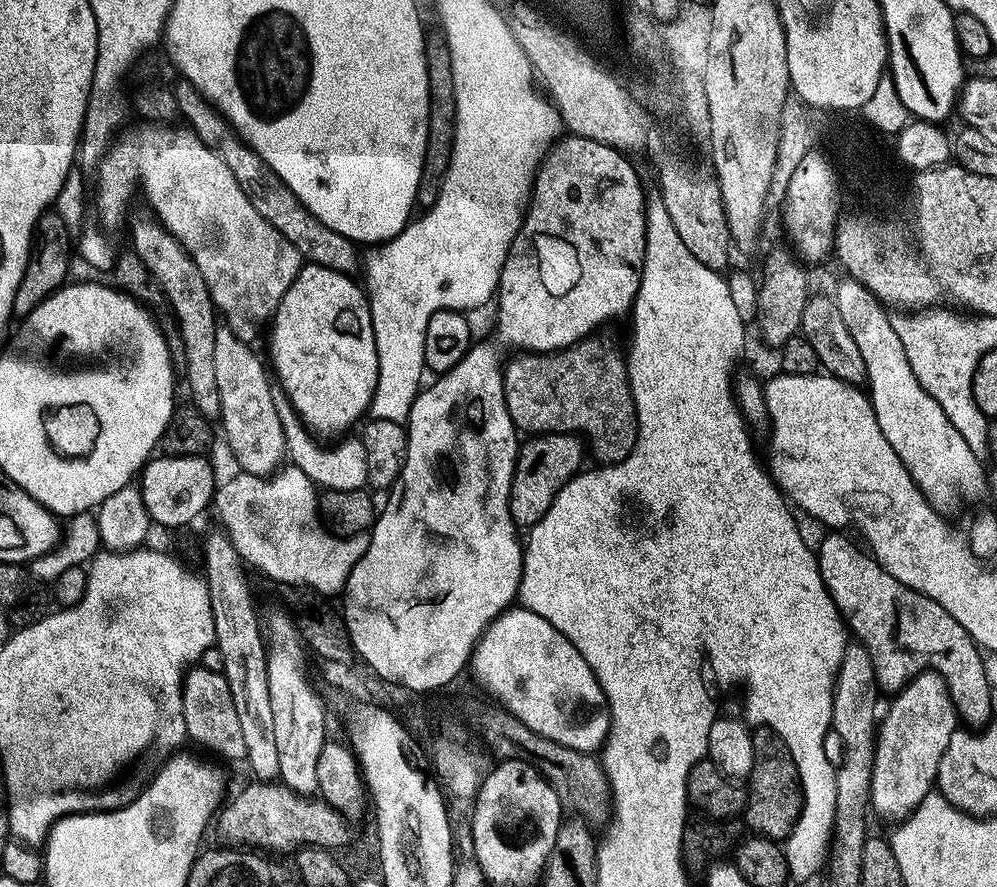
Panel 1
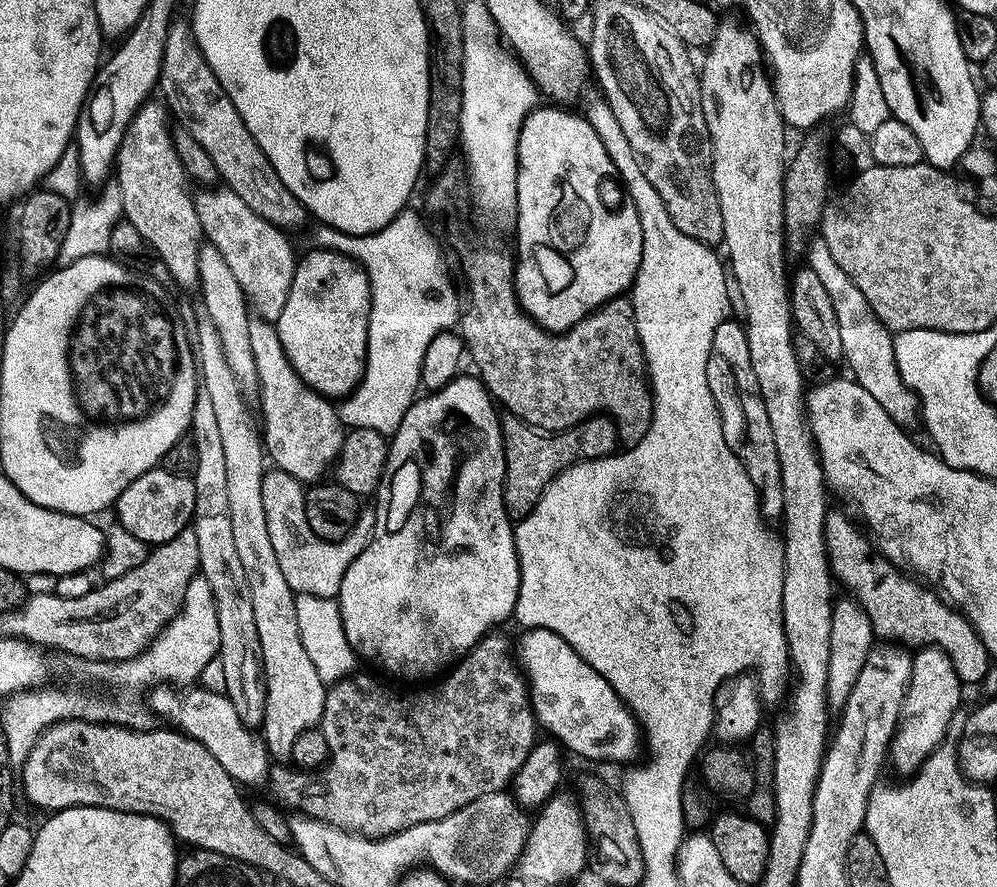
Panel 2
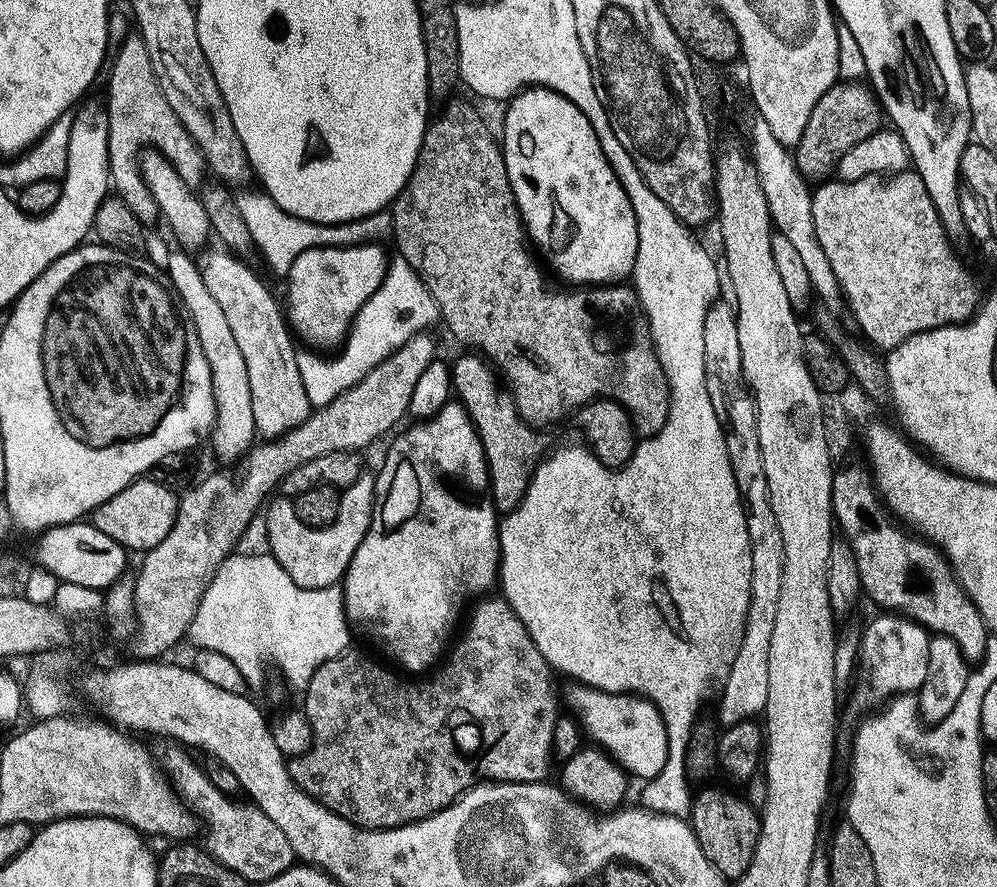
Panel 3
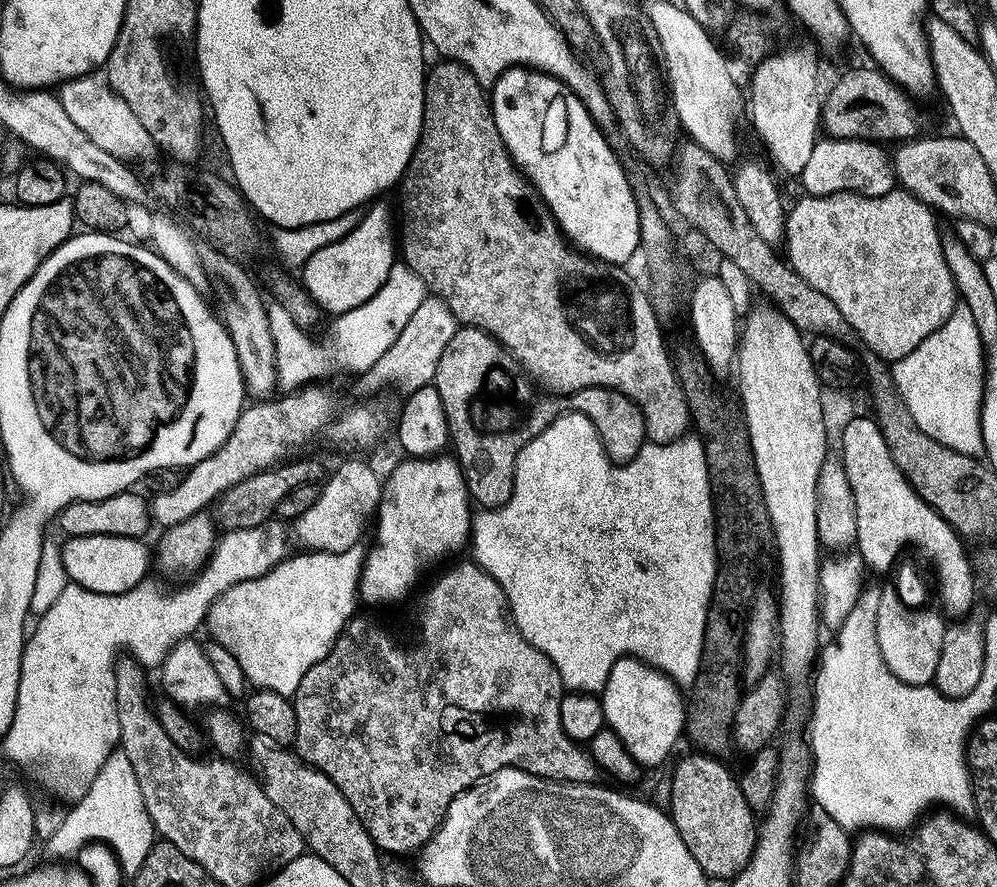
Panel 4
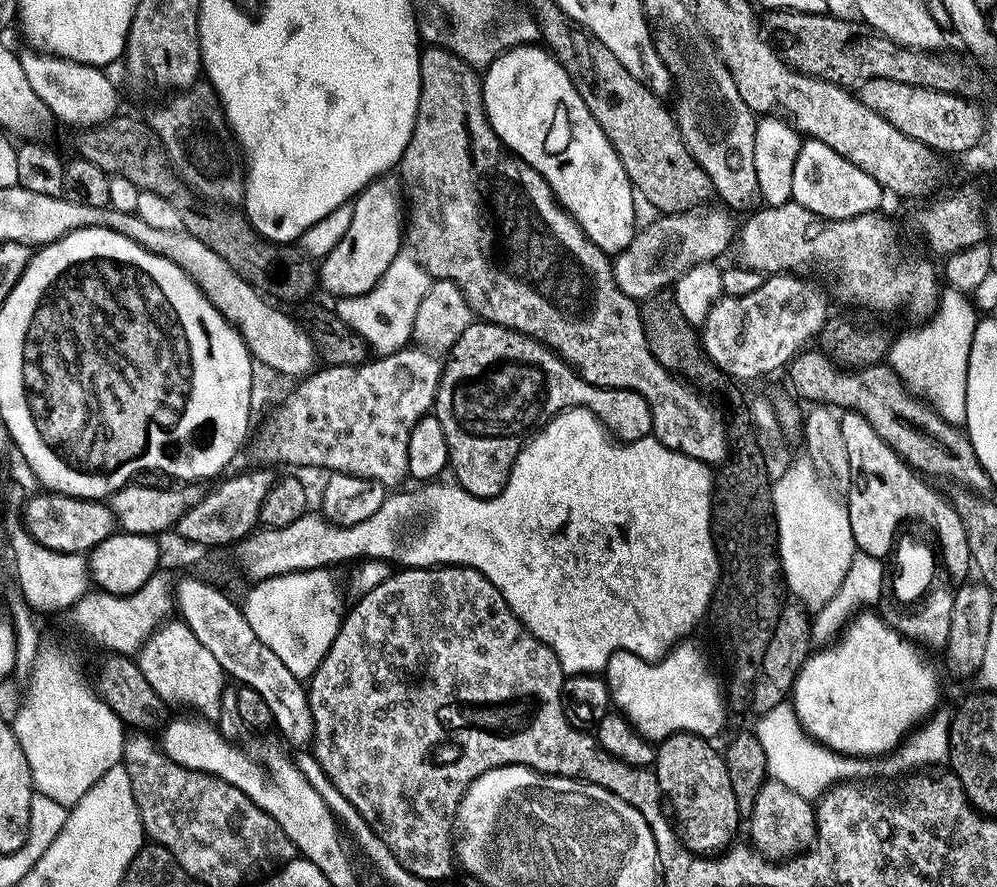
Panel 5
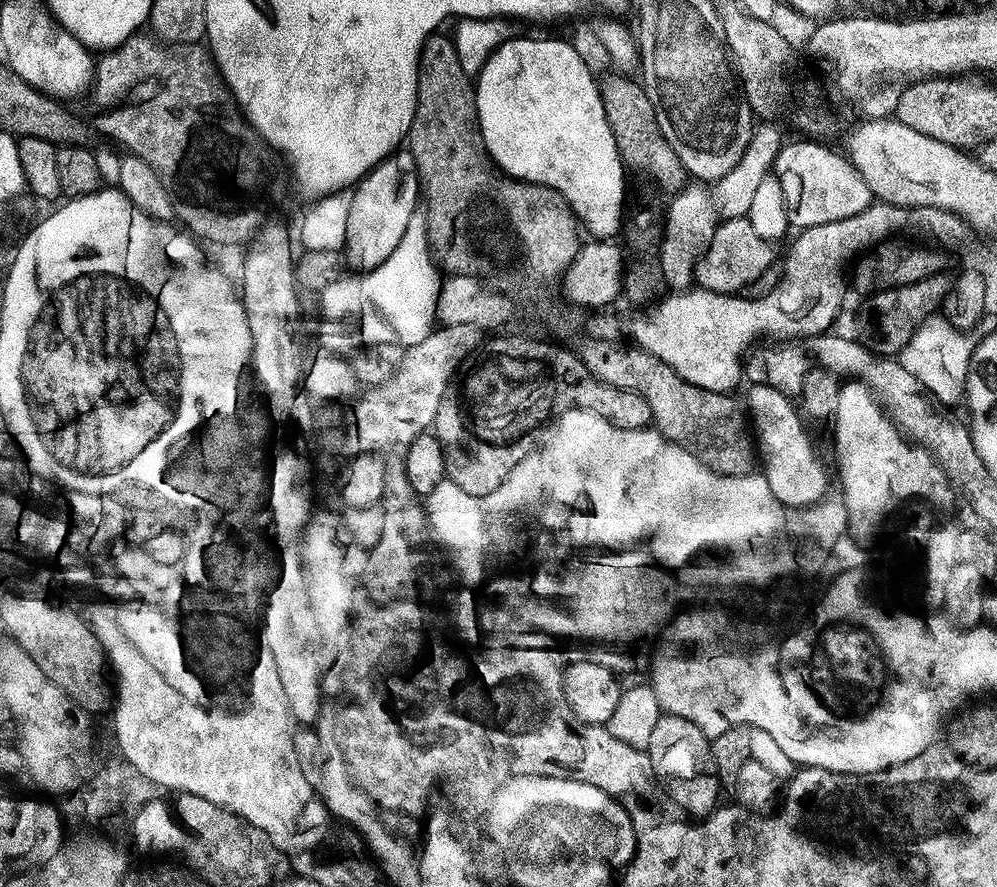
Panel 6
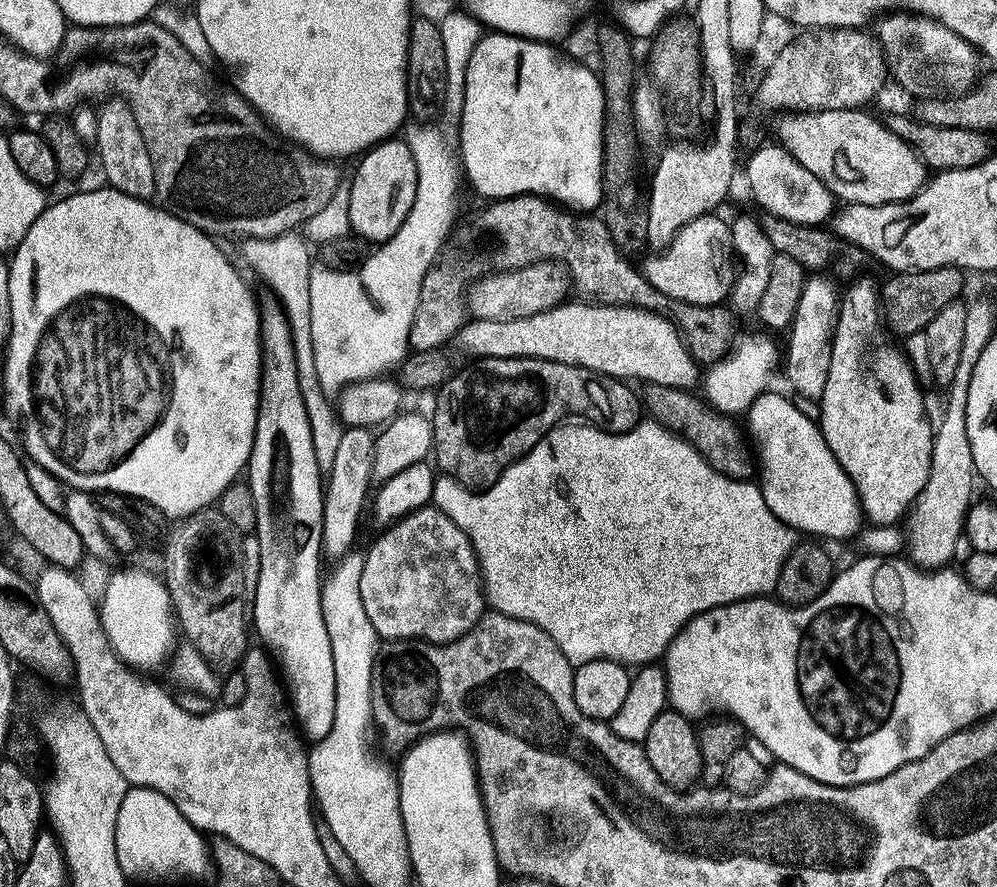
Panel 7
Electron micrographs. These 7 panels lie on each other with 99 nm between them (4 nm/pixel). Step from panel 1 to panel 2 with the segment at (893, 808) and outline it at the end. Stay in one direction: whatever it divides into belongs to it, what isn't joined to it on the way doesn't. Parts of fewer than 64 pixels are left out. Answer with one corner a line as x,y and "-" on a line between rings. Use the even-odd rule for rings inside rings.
941,648
919,649
912,656
912,673
906,698
902,702
900,721
896,723
896,735
892,738
890,764
900,772
915,774
926,762
930,753
945,743
948,727
960,708
962,685
954,670
954,662

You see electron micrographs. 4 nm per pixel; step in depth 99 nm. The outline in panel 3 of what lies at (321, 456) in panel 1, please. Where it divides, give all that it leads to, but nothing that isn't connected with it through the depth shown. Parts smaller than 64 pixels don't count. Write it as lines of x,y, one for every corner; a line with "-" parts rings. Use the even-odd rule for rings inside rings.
214,250
208,253
204,260
201,259
203,282
221,306
230,330
233,331
234,338
237,340
237,345
241,348
242,358
245,359
256,431
263,439
279,439
308,420
312,413
312,407
298,371
296,358
298,350
292,342
294,338
287,324
285,313
281,305
279,308
267,286
248,265
244,264
246,262
243,259
226,250
219,251

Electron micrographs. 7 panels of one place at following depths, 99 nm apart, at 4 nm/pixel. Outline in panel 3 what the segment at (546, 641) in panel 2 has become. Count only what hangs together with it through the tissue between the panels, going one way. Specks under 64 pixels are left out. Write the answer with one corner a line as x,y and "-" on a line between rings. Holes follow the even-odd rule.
579,682
569,685
565,692
563,689
562,700
568,703
567,711
578,717
585,737
603,748
625,772
633,777
641,776
644,782
653,780
666,766
668,735
662,714
652,701
635,694
599,692

